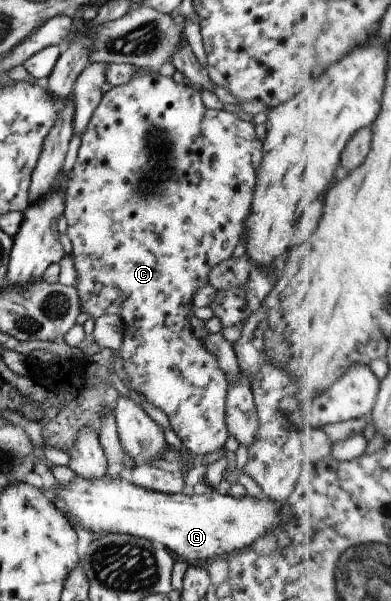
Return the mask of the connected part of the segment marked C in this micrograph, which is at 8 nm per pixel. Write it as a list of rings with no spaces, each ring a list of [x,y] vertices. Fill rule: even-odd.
[[[137,67],[137,74],[129,80],[129,82],[125,82],[125,84],[121,84],[119,86],[111,87],[111,89],[104,94],[102,94],[101,98],[99,99],[99,104],[95,106],[95,110],[93,110],[91,114],[91,118],[89,118],[89,122],[85,130],[83,130],[82,134],[80,135],[80,144],[77,150],[77,155],[75,162],[72,166],[70,173],[68,174],[66,185],[64,186],[64,201],[63,204],[65,208],[63,209],[63,216],[66,219],[66,230],[65,235],[69,239],[71,243],[71,255],[73,262],[73,270],[76,273],[76,283],[73,288],[76,290],[78,296],[78,303],[79,303],[79,310],[87,314],[87,318],[91,318],[92,320],[96,319],[97,317],[103,315],[117,315],[121,319],[122,324],[122,334],[121,334],[121,344],[119,344],[119,356],[121,357],[122,368],[124,373],[127,377],[127,382],[130,389],[137,392],[140,396],[145,396],[145,400],[153,406],[153,408],[157,408],[167,416],[167,420],[175,434],[181,440],[185,449],[191,453],[192,455],[200,455],[201,458],[204,456],[206,457],[213,457],[216,455],[217,452],[223,447],[225,444],[225,440],[227,440],[227,430],[225,430],[225,423],[224,423],[224,404],[226,399],[226,392],[228,389],[228,383],[225,381],[224,373],[221,371],[221,368],[217,365],[217,360],[215,356],[213,356],[203,345],[203,340],[195,337],[195,332],[192,331],[191,328],[191,320],[188,315],[193,313],[192,309],[192,296],[196,292],[198,288],[202,288],[207,284],[207,276],[209,270],[215,264],[219,264],[219,262],[223,262],[223,260],[227,260],[227,258],[231,257],[233,254],[233,248],[237,246],[237,242],[243,233],[243,220],[247,218],[247,212],[249,212],[249,208],[251,206],[251,192],[253,192],[253,188],[255,186],[255,178],[256,172],[259,168],[259,164],[262,159],[262,141],[256,138],[254,125],[245,120],[241,120],[240,117],[237,115],[225,112],[225,111],[216,111],[215,109],[206,108],[201,100],[199,99],[200,92],[189,85],[185,85],[184,83],[175,83],[173,79],[169,76],[162,76],[159,72],[151,72],[147,68],[140,68]]]

